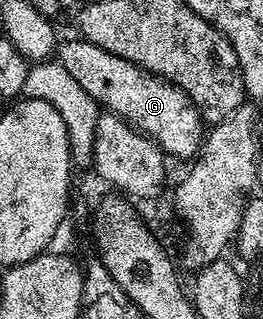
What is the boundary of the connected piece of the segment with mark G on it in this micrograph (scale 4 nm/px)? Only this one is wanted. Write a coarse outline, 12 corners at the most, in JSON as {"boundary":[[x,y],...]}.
{"boundary":[[75,37],[56,60],[163,155],[193,159],[204,123],[183,90]]}

